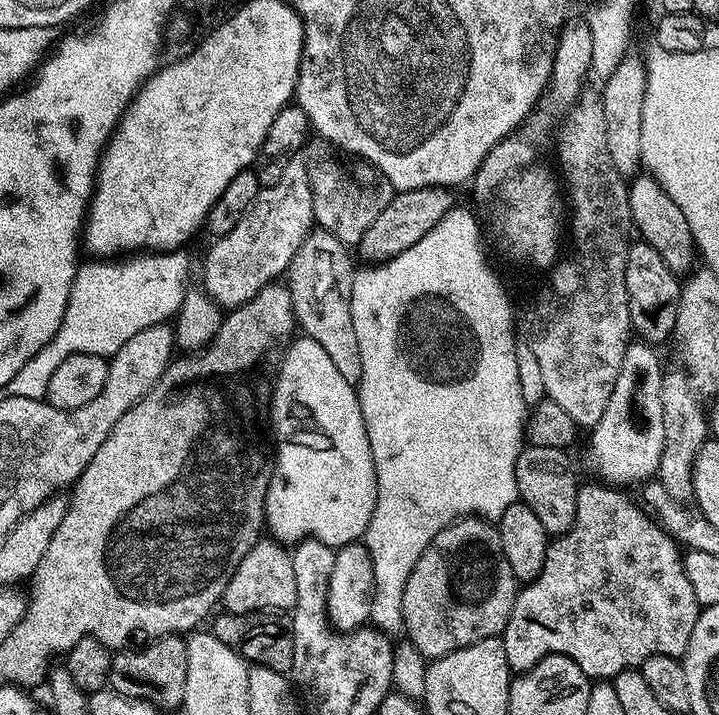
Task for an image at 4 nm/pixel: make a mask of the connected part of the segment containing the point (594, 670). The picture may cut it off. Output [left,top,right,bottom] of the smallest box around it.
[502,482,702,682]

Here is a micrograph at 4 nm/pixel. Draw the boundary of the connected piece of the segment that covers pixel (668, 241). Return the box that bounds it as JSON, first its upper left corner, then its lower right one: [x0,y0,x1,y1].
[628,174,698,274]

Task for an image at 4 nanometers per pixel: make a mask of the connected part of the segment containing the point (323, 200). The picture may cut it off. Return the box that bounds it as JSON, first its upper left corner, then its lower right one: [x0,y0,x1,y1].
[302,135,396,248]

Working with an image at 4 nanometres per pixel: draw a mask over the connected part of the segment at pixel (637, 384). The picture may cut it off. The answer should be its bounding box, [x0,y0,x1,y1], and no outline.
[590,343,664,486]

